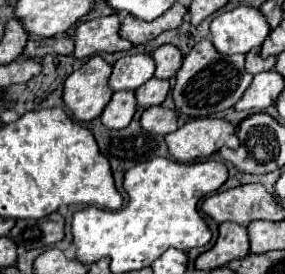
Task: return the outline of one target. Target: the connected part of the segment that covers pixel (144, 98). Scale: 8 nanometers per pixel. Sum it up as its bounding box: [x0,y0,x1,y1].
[136,79,170,109]

